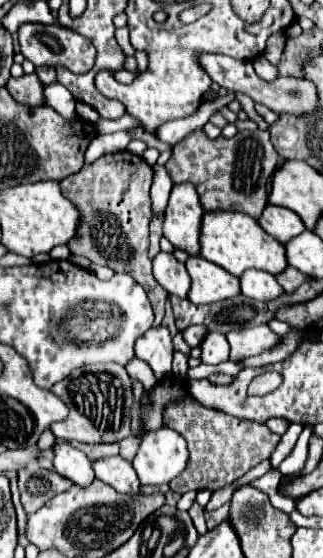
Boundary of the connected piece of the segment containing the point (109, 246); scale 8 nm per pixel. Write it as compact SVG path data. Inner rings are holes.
M127 150L115 152L115 154L103 154L101 158L103 158L103 166L101 166L101 160L85 164L79 174L73 174L73 176L69 176L69 178L65 178L61 182L63 196L77 206L79 216L81 216L77 234L69 240L67 246L69 246L71 254L85 256L85 258L89 258L95 264L103 264L103 266L109 266L115 272L123 272L123 274L133 276L145 288L145 292L147 292L147 296L151 300L151 306L155 310L153 326L159 326L161 320L163 320L163 314L165 314L165 302L167 302L169 292L165 292L163 286L159 286L157 280L153 278L153 274L151 274L151 260L147 256L147 248L149 248L149 220L153 216L151 214L151 196L149 196L149 188L153 184L153 168L141 156L135 156L135 154L127 152ZM107 158L115 158L115 168L107 164Z

